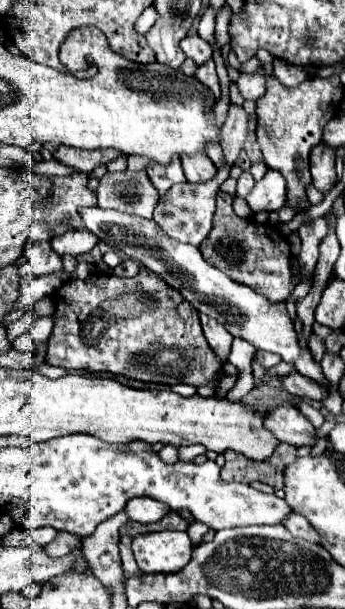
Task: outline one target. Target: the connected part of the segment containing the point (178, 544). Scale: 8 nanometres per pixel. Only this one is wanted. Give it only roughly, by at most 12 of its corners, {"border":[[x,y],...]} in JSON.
{"border":[[187,532],[135,536],[143,572],[177,572],[189,564]]}

